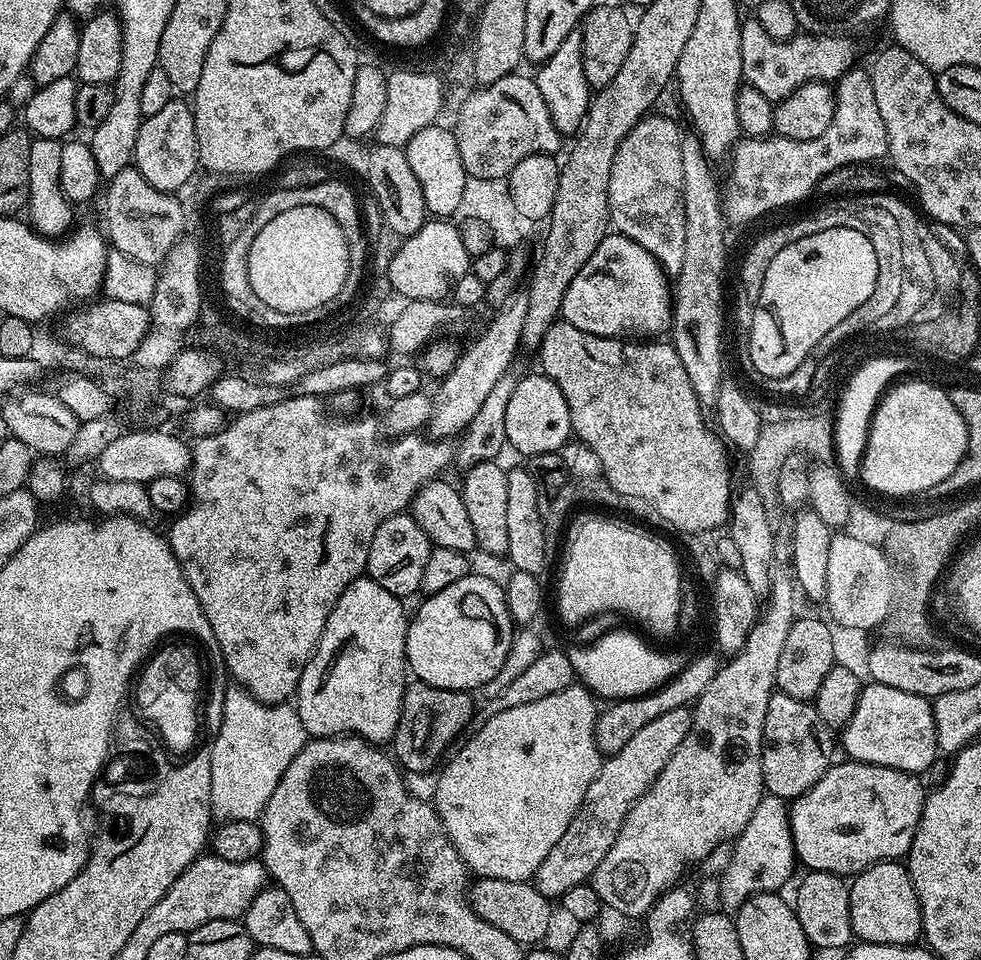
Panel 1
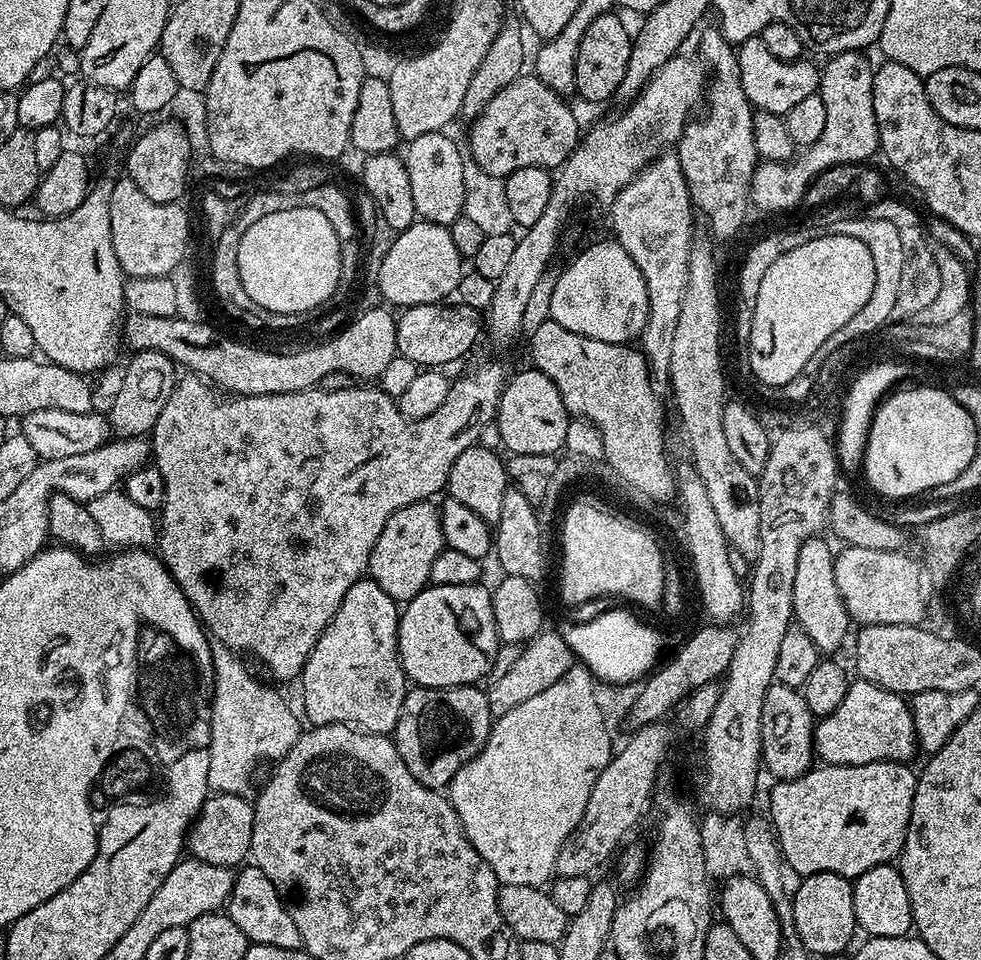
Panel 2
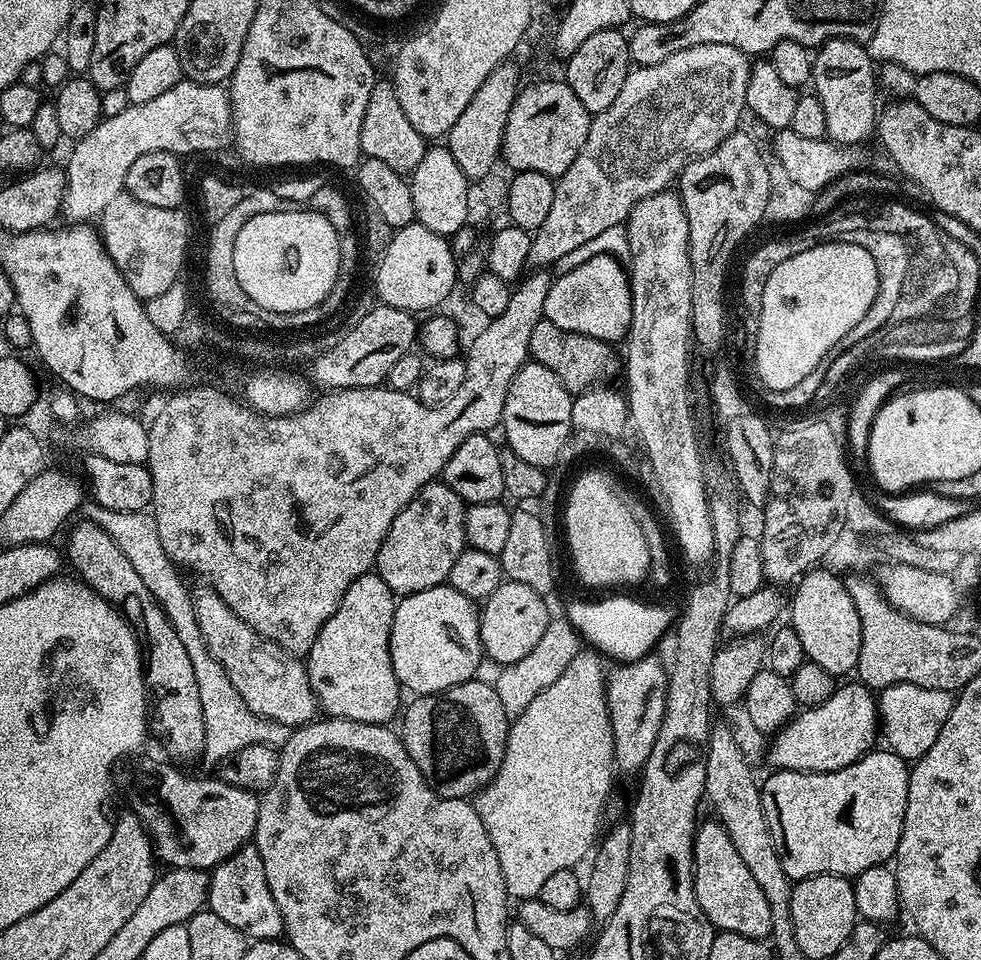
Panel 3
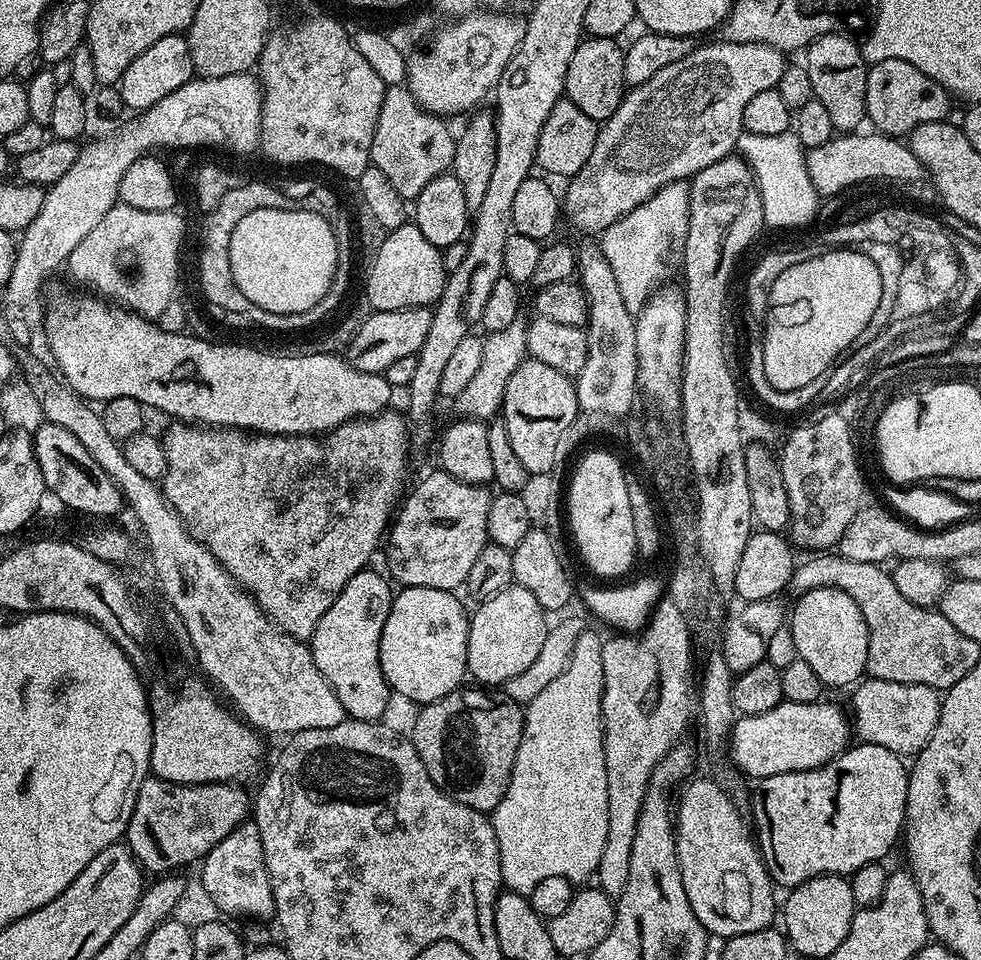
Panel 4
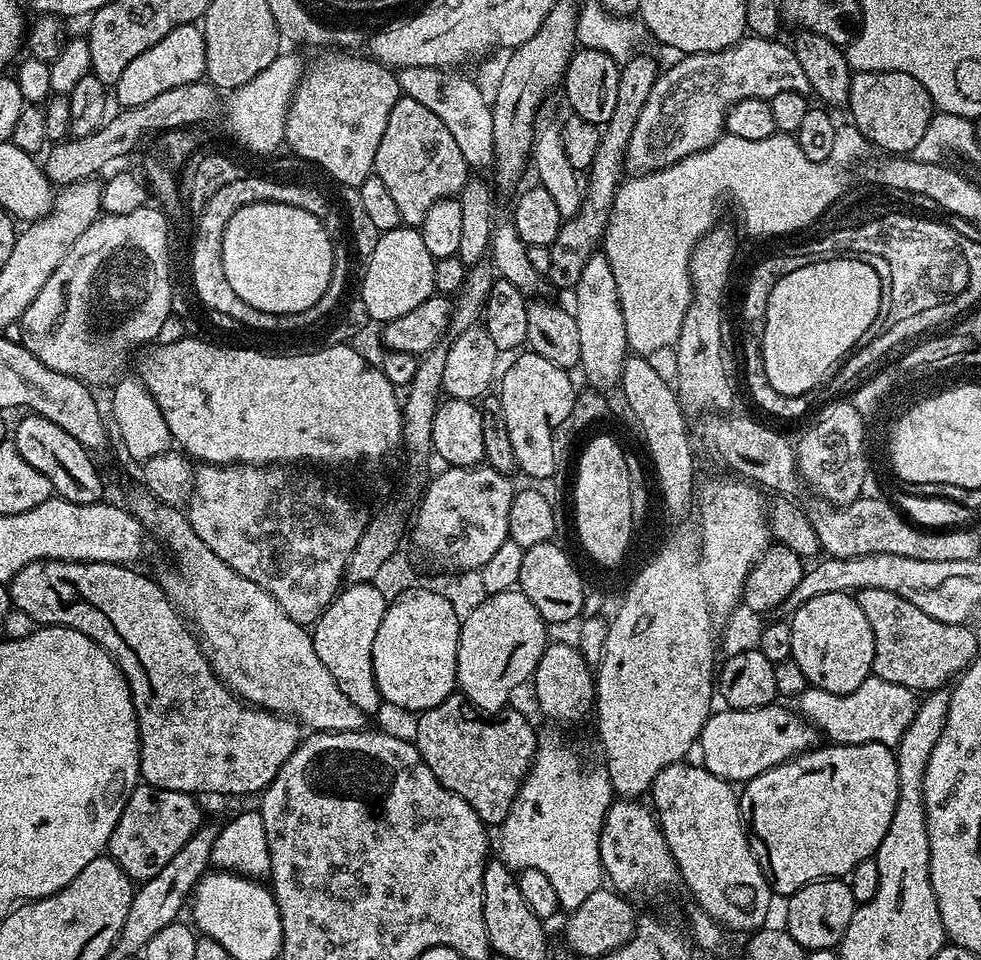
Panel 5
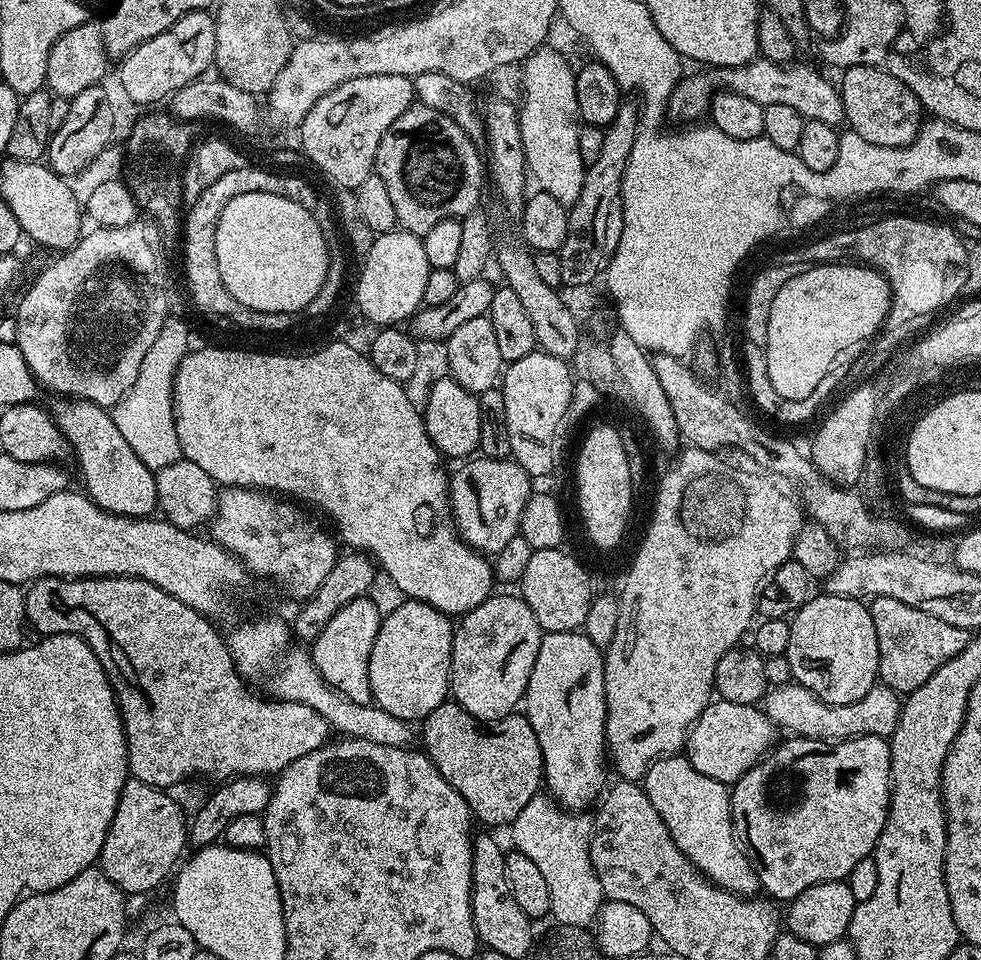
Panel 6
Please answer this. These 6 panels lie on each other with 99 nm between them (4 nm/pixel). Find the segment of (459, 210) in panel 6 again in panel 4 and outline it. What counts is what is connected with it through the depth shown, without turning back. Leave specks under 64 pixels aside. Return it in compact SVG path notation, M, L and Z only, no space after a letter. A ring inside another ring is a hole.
M404 84L385 87L382 108L378 110L378 126L374 130L371 167L382 170L386 179L405 201L415 201L416 196L434 178L451 169L456 153L456 136L447 128L441 117L426 111Z

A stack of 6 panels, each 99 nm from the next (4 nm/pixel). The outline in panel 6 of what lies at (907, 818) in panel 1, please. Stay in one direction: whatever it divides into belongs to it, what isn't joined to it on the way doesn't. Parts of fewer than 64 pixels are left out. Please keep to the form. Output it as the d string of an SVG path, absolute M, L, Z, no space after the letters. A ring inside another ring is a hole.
M856 736L852 740L841 740L829 743L827 746L813 746L808 742L797 742L788 738L784 745L781 743L767 758L755 764L746 775L736 781L731 789L732 798L732 824L736 828L736 835L743 847L746 849L749 860L752 861L752 869L756 871L756 876L760 880L760 888L763 889L773 901L791 902L795 896L802 894L810 886L818 882L827 880L844 880L854 870L857 862L862 862L862 858L873 855L876 850L876 843L884 829L884 823L888 817L888 804L892 800L892 746L883 736ZM792 784L796 784L796 796L800 801L792 804L789 808L784 808L781 812L776 812L776 800L788 800L792 796Z

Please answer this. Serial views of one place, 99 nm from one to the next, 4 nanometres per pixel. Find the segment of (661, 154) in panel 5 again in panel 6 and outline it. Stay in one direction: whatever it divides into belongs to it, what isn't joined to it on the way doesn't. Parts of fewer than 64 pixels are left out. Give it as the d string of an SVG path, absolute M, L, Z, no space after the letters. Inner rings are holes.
M757 58L749 61L748 64L738 65L736 67L713 67L711 70L696 70L693 76L685 75L680 83L676 85L672 91L672 99L670 101L670 109L680 120L692 120L688 122L696 122L700 115L709 111L710 105L718 90L724 89L729 92L737 92L742 94L742 98L750 98L750 102L758 102L759 104L781 104L782 106L794 106L794 110L798 110L798 114L802 114L805 120L817 120L818 122L826 122L833 126L840 126L845 123L844 119L844 103L840 97L839 87L835 83L832 84L819 72L816 68L811 68L808 64L790 63L776 64L774 61L765 58Z

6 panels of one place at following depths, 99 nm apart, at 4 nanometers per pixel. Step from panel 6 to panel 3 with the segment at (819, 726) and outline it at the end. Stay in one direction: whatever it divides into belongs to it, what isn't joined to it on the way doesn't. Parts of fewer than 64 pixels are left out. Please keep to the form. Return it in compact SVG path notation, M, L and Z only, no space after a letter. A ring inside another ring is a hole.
M895 684L883 689L878 696L878 728L887 747L897 752L905 762L920 759L938 738L946 718L950 718L953 693L946 690L930 690L926 686Z

